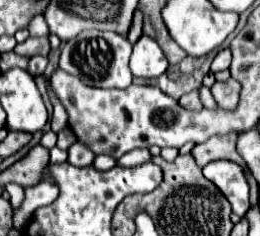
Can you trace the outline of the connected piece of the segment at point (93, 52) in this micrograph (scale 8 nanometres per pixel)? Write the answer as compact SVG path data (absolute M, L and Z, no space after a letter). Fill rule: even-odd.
M86 29L78 37L62 45L58 67L66 69L68 73L74 73L84 85L90 85L90 87L126 89L132 83L132 73L128 67L130 53L132 53L132 45L124 35L118 35L114 31Z

